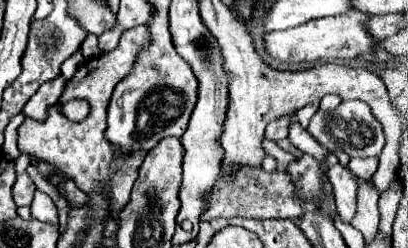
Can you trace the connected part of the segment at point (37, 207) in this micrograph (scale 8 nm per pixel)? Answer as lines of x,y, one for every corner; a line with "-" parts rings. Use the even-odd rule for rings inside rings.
35,190
35,198
33,198
33,204
31,204
31,214
33,214
33,218
37,218
41,222
49,222
53,226
59,224
57,208
55,208
53,200
47,194
43,194
41,190

